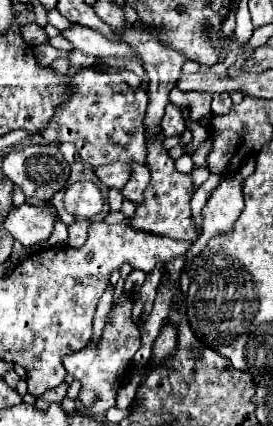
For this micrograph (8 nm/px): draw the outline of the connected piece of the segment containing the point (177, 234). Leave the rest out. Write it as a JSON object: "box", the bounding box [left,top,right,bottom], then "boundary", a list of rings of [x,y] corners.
{"box":[104,130,198,242],"boundary":[[[162,130],[148,136],[148,142],[146,142],[146,146],[148,146],[148,160],[146,160],[146,164],[150,168],[152,180],[150,180],[148,188],[144,190],[144,200],[142,200],[142,204],[138,204],[136,214],[132,218],[126,218],[122,212],[108,212],[104,222],[108,222],[108,224],[128,224],[128,226],[132,226],[136,230],[156,232],[156,234],[168,236],[172,240],[196,242],[198,240],[198,232],[196,232],[194,216],[190,212],[190,196],[194,192],[192,174],[184,174],[184,172],[176,170],[174,158],[162,146],[164,138],[166,136],[162,134]]]}

